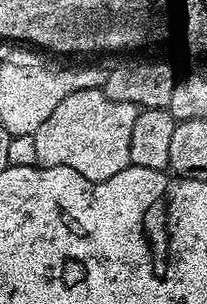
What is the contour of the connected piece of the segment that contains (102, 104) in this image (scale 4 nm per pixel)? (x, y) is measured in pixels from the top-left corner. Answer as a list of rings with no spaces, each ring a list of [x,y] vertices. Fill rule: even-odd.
[[[101,89],[78,90],[62,98],[54,114],[50,114],[31,137],[30,143],[36,151],[35,163],[46,168],[70,166],[70,170],[78,170],[82,178],[95,184],[114,178],[114,174],[129,167],[130,133],[134,130],[134,122],[138,122],[140,111],[136,104],[112,100]]]

